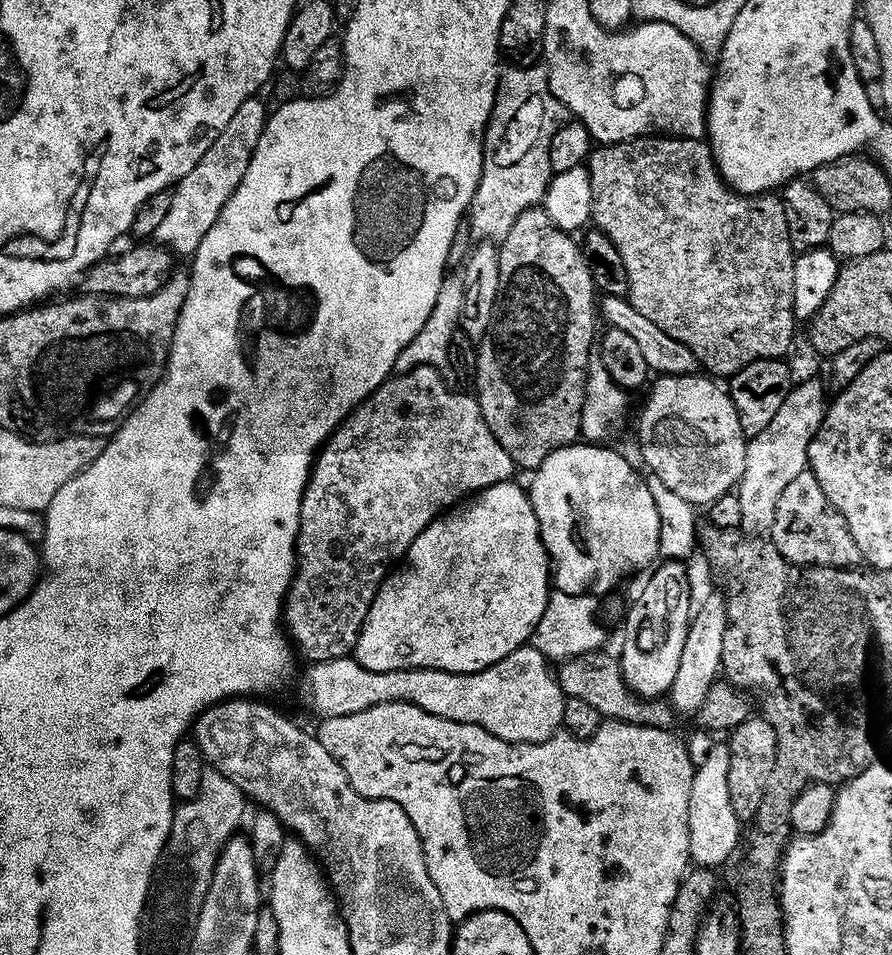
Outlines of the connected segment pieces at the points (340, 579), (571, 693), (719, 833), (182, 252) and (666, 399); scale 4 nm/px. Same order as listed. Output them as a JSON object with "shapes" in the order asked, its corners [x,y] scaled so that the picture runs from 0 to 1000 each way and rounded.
{"shapes":[[[[482,384],[466,385],[453,393],[441,393],[419,410],[415,418],[399,426],[398,431],[378,448],[372,460],[359,470],[345,501],[345,508],[341,514],[341,525],[336,535],[336,563],[332,568],[334,579],[334,594],[332,603],[327,606],[327,616],[323,619],[323,627],[318,639],[317,652],[321,654],[322,665],[330,675],[331,682],[336,683],[350,695],[364,695],[371,691],[389,691],[396,686],[401,676],[401,668],[406,664],[406,655],[415,643],[415,635],[419,626],[426,621],[437,596],[439,586],[456,583],[460,572],[480,554],[480,551],[493,543],[494,539],[526,523],[535,515],[544,515],[549,509],[568,507],[580,497],[581,491],[572,475],[554,459],[549,446],[543,440],[538,428],[537,418],[533,414],[515,415],[513,409],[498,402],[492,388]]],[[[677,681],[665,683],[663,686],[650,687],[627,696],[626,711],[633,730],[636,730],[638,734],[651,733],[657,740],[665,741],[670,749],[677,750],[673,752],[680,752],[686,756],[694,756],[696,758],[719,758],[721,762],[752,763],[754,761],[753,757],[760,754],[759,747],[756,745],[752,736],[746,735],[743,732],[723,733],[722,730],[715,729],[713,726],[705,723],[694,690],[692,690],[689,686],[680,687],[679,684],[680,682]]],[[[808,777],[804,783],[794,787],[789,797],[784,797],[780,814],[778,815],[778,827],[774,827],[774,894],[776,905],[795,911],[806,910],[806,905],[812,905],[825,892],[825,887],[831,887],[832,860],[823,852],[823,844],[818,840],[818,785],[815,778]]],[[[291,103],[271,107],[267,119],[258,124],[258,132],[253,132],[253,136],[244,140],[240,153],[231,157],[226,170],[222,170],[222,174],[217,174],[217,178],[213,178],[213,182],[209,182],[209,186],[196,194],[191,224],[186,224],[182,237],[177,237],[174,250],[192,261],[198,269],[219,269],[226,249],[235,245],[235,237],[244,232],[244,224],[249,224],[262,199],[271,195],[271,186],[276,186],[276,178],[280,178],[285,157],[289,157],[289,149],[294,149],[302,120],[303,113],[299,113]]],[[[789,392],[775,394],[741,393],[735,403],[730,403],[726,423],[717,436],[717,469],[722,472],[725,493],[747,507],[760,520],[777,530],[797,530],[833,501],[840,462],[832,450],[827,429],[820,414],[806,406],[802,397]]]]}

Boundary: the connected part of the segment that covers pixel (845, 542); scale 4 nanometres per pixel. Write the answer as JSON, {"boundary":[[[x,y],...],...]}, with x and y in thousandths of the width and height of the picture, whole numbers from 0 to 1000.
{"boundary":[[[904,491],[879,512],[871,528],[870,540],[862,562],[872,578],[886,588],[906,594],[957,595],[967,586],[962,570],[948,545],[926,521],[916,498]]]}

